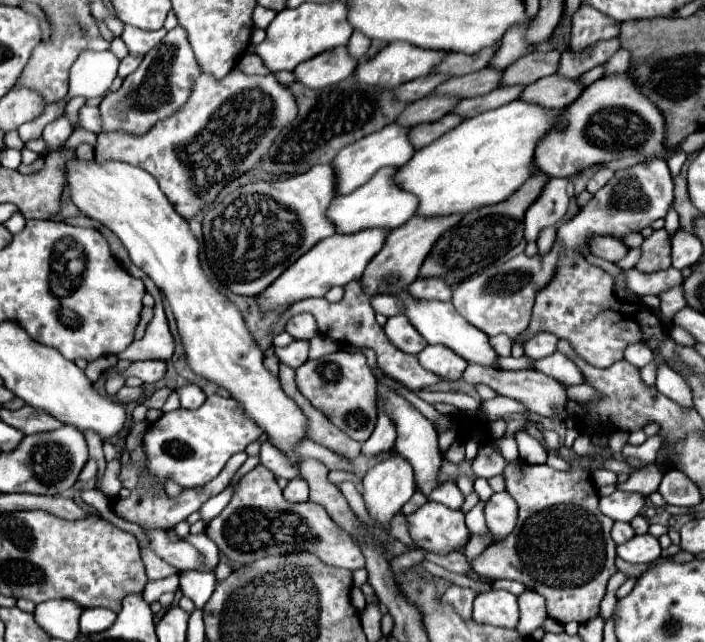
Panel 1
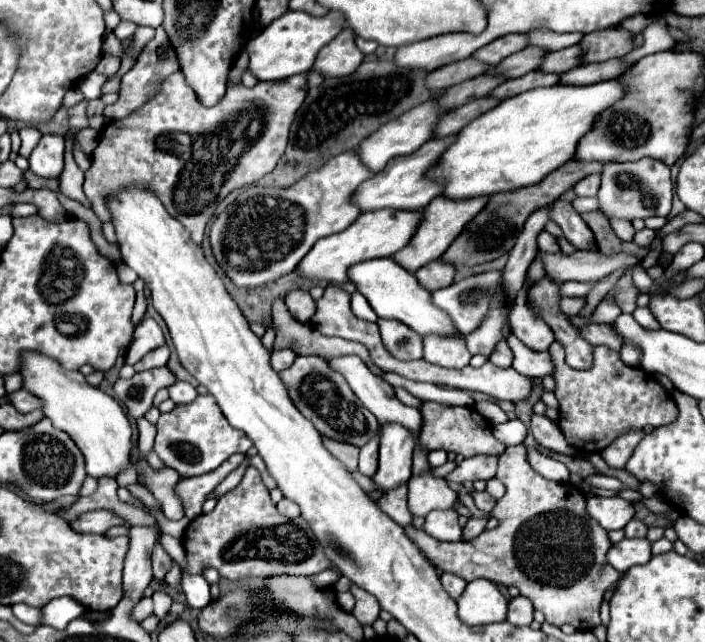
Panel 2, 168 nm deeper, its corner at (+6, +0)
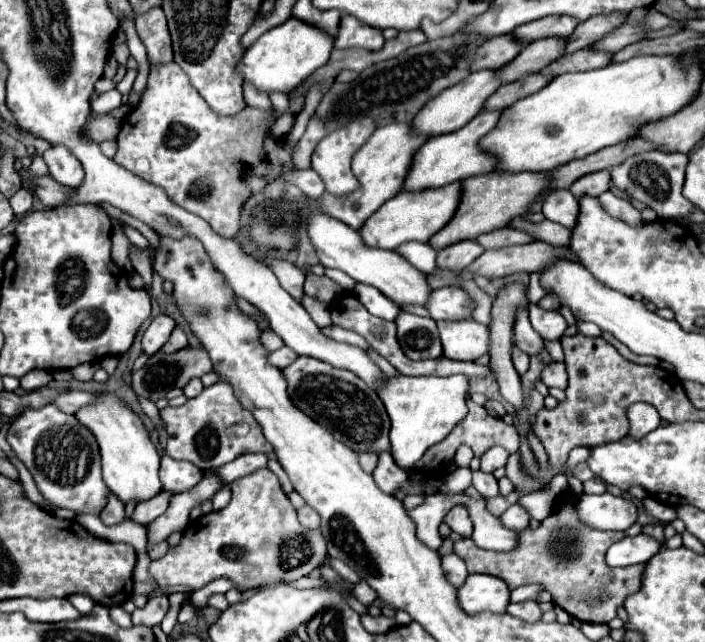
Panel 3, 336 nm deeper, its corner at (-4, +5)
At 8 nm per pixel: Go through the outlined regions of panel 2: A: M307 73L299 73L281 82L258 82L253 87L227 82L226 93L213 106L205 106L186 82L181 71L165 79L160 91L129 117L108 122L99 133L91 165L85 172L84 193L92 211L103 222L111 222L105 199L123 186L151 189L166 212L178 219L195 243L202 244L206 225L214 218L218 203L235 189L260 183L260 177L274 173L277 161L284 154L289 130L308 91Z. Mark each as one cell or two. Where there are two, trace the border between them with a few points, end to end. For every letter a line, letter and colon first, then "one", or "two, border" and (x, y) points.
A: one

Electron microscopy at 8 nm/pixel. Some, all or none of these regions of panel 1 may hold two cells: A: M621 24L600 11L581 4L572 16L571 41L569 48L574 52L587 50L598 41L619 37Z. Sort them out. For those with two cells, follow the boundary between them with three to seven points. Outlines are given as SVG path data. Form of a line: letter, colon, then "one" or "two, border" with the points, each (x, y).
A: one

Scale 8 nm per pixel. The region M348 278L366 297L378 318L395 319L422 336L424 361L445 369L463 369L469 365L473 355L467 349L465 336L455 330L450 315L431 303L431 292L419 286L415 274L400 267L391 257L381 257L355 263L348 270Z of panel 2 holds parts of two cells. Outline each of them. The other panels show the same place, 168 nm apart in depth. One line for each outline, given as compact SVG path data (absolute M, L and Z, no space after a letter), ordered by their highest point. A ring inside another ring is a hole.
M391 257L355 263L348 270L348 278L356 285L357 290L366 297L378 318L395 319L395 321L402 322L410 329L417 331L422 338L429 335L441 338L460 335L459 331L455 330L450 315L431 303L431 292L419 286L415 274L400 267Z
M429 335L423 338L422 359L431 365L445 369L463 369L469 365L472 356L463 335L443 338Z

